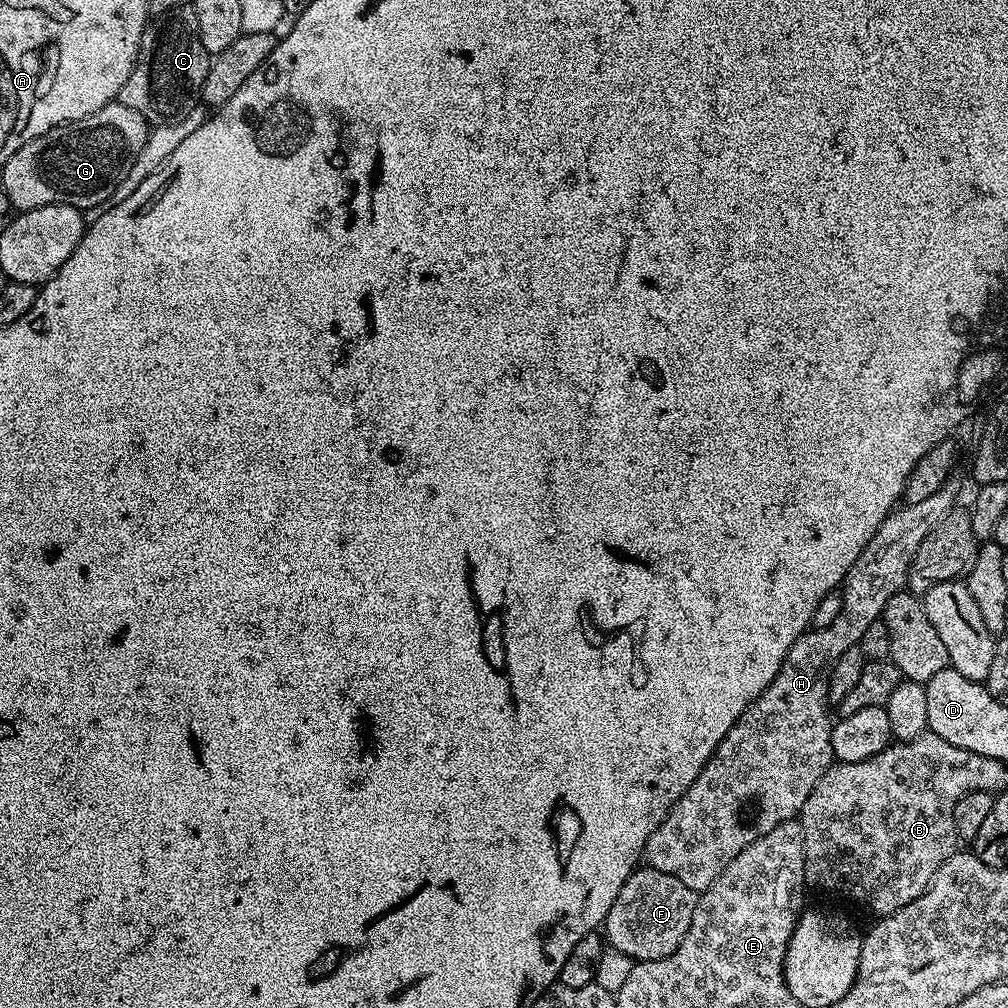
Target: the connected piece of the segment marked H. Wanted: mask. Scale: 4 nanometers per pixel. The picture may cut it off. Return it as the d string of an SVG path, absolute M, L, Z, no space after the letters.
M950 478L938 490L938 494L930 494L930 498L917 504L904 504L897 507L878 526L874 538L866 542L862 554L850 566L848 577L842 585L842 610L838 618L825 628L812 628L799 636L790 646L774 682L766 686L766 690L753 702L748 709L740 715L738 722L730 726L726 738L714 750L713 757L716 762L722 762L728 758L728 742L748 742L756 730L766 730L766 722L770 724L770 732L786 732L796 734L800 732L802 738L806 738L806 748L810 754L822 756L822 766L830 767L834 763L832 747L830 746L830 734L832 733L833 721L828 720L828 679L830 670L842 654L853 646L859 645L862 634L866 634L870 622L881 619L884 607L894 594L905 591L908 583L908 568L912 564L914 554L918 554L918 546L922 546L922 538L942 522L945 514L957 503L956 491L960 484L956 478Z

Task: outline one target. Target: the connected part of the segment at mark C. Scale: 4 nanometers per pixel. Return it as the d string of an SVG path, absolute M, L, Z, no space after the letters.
M195 7L170 10L163 16L155 17L145 28L136 64L122 86L119 103L130 106L130 110L138 110L138 114L142 114L142 118L146 118L152 126L182 122L186 114L197 111L209 63L210 54L206 46L202 46L202 34L198 34Z

